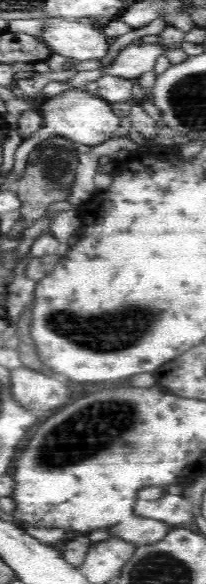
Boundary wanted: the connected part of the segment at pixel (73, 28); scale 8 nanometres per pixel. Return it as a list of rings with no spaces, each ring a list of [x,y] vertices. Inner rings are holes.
[[[59,19],[55,22],[43,20],[45,26],[40,39],[60,56],[75,59],[77,62],[101,60],[106,56],[106,43],[103,28],[96,24],[81,23],[78,19]]]

